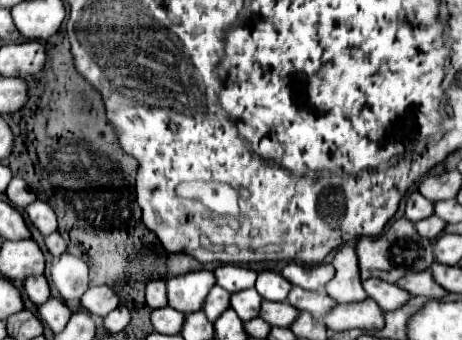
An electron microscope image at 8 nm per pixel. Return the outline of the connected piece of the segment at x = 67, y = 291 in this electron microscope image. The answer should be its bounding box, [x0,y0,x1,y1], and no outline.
[50,253,88,301]

